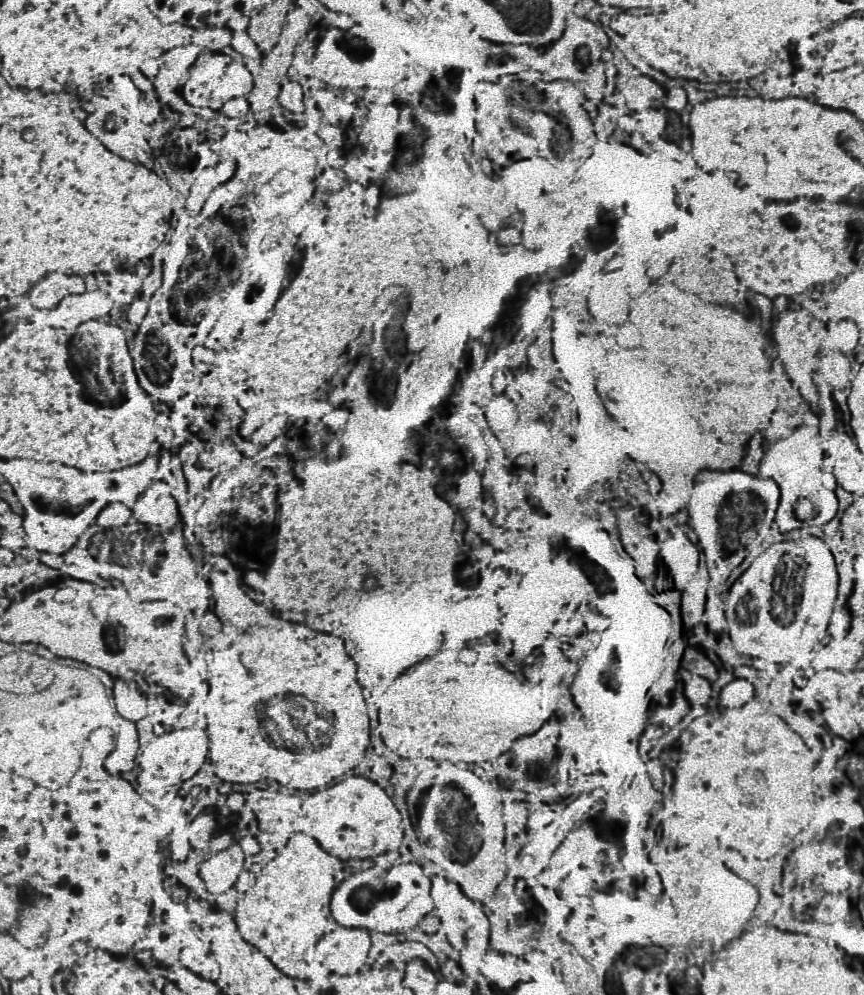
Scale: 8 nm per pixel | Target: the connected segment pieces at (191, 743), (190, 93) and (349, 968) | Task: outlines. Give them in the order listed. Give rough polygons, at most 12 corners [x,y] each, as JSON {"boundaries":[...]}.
{"boundaries":[[[170,731],[136,757],[136,785],[168,791],[208,757],[208,735]],[[200,49],[180,97],[218,111],[250,91],[246,69]],[[336,929],[316,945],[338,975],[360,973],[370,935]]]}

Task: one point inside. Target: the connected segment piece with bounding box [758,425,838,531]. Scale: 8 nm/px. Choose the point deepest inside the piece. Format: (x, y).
(795, 463)

